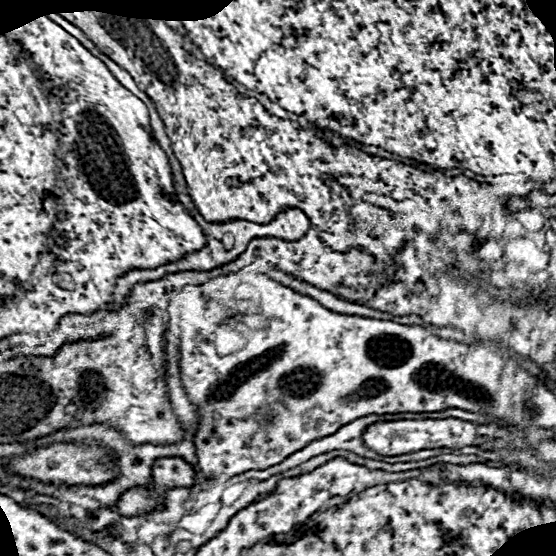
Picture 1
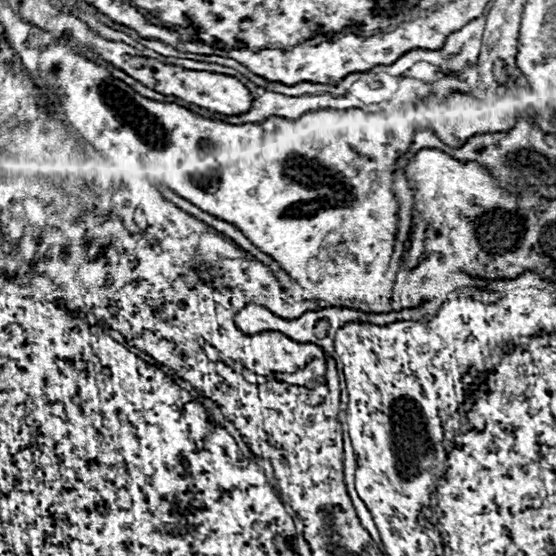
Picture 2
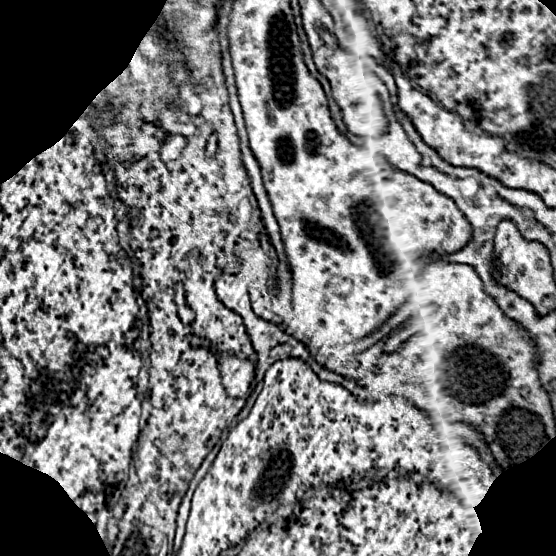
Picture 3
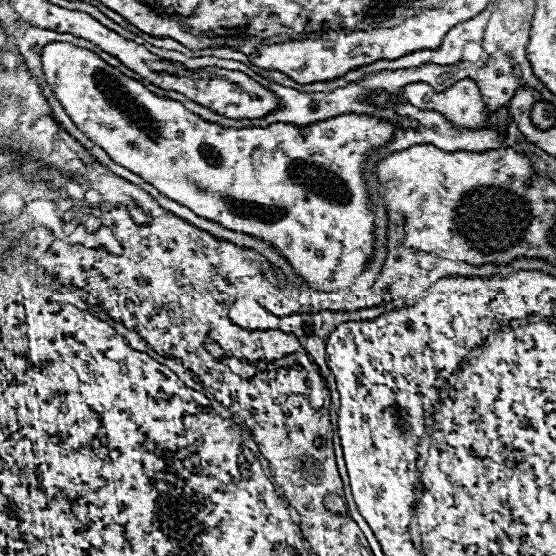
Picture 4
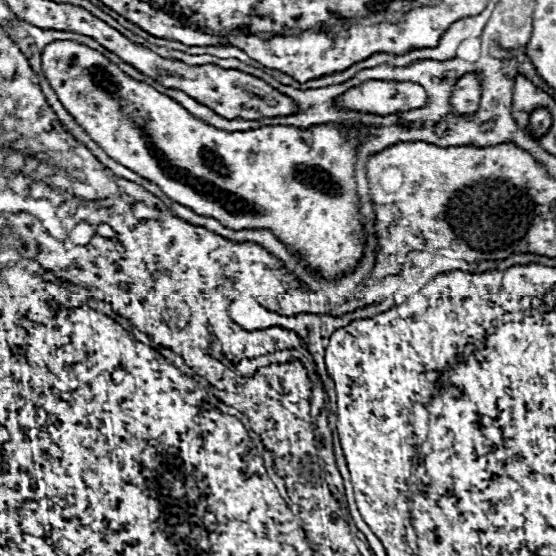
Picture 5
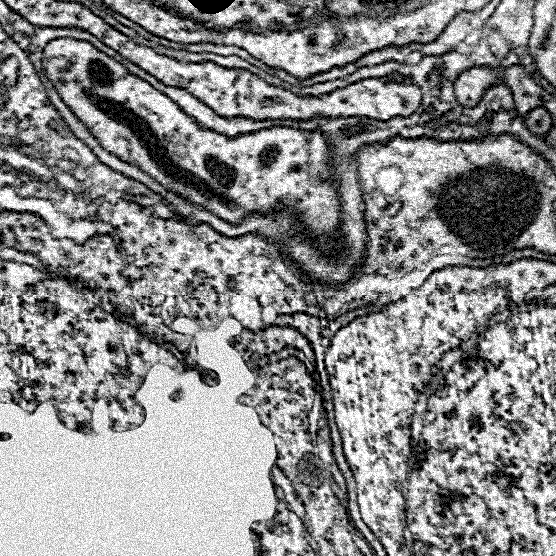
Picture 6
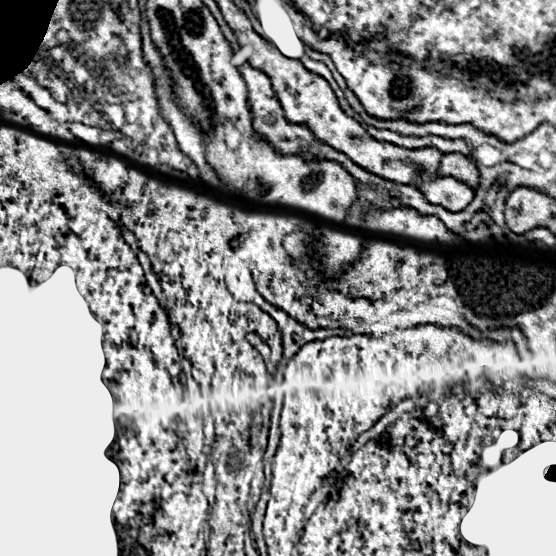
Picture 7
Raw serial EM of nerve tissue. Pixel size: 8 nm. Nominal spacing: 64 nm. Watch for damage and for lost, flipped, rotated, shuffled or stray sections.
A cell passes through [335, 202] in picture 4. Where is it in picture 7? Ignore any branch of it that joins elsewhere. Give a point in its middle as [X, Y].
[203, 61]

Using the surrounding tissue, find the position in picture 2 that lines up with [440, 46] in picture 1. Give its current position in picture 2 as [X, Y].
[56, 445]

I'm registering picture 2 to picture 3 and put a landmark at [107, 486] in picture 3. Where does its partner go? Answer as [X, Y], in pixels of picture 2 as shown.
[288, 544]

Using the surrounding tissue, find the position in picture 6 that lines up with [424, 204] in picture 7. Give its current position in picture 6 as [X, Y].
[379, 125]

